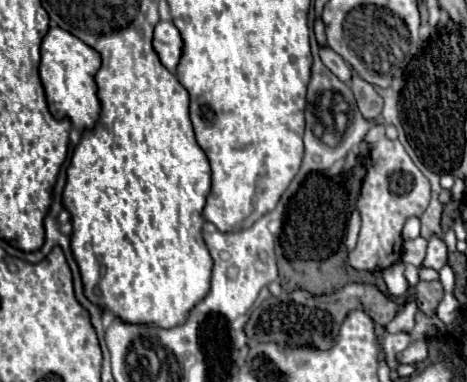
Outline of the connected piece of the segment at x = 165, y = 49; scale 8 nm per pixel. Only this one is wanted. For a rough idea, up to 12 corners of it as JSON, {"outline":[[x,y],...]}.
{"outline":[[160,21],[154,49],[170,73],[182,57],[182,41],[174,23]]}

